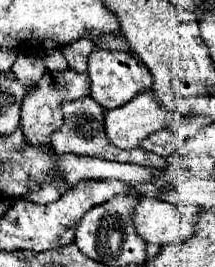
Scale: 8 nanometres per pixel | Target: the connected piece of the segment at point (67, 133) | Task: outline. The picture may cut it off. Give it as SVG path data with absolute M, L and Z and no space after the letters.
M92 98L86 100L76 100L74 104L62 104L62 112L66 116L66 124L54 132L52 136L52 150L58 156L64 154L78 154L78 156L94 156L94 158L104 158L104 160L116 160L116 162L130 162L146 168L162 168L166 166L166 158L154 156L150 152L142 152L140 148L136 150L118 150L112 144L106 144L106 136L102 136L102 112L104 108L96 104Z

